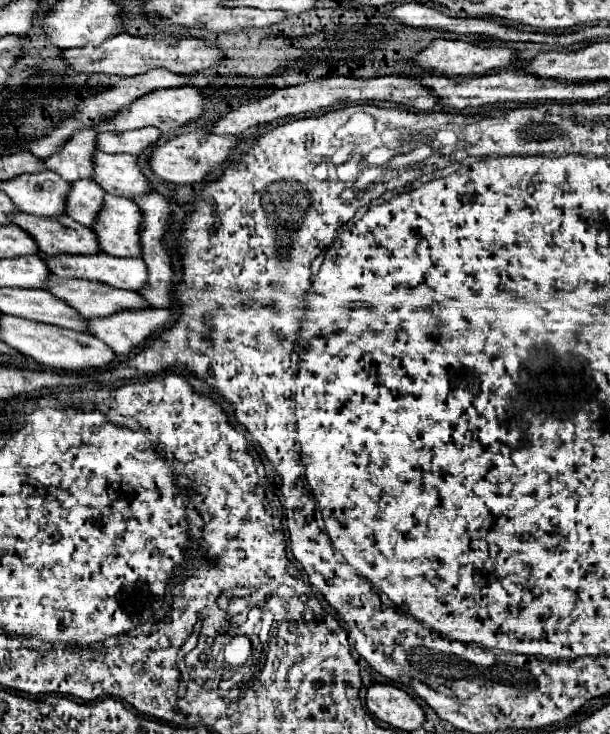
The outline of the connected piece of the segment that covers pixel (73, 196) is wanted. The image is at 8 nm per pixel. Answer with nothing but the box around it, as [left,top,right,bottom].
[66,178,104,228]

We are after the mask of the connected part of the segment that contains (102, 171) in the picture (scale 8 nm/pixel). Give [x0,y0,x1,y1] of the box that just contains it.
[92,150,150,198]

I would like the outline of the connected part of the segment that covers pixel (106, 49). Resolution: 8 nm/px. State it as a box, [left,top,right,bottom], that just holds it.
[62,34,222,76]

